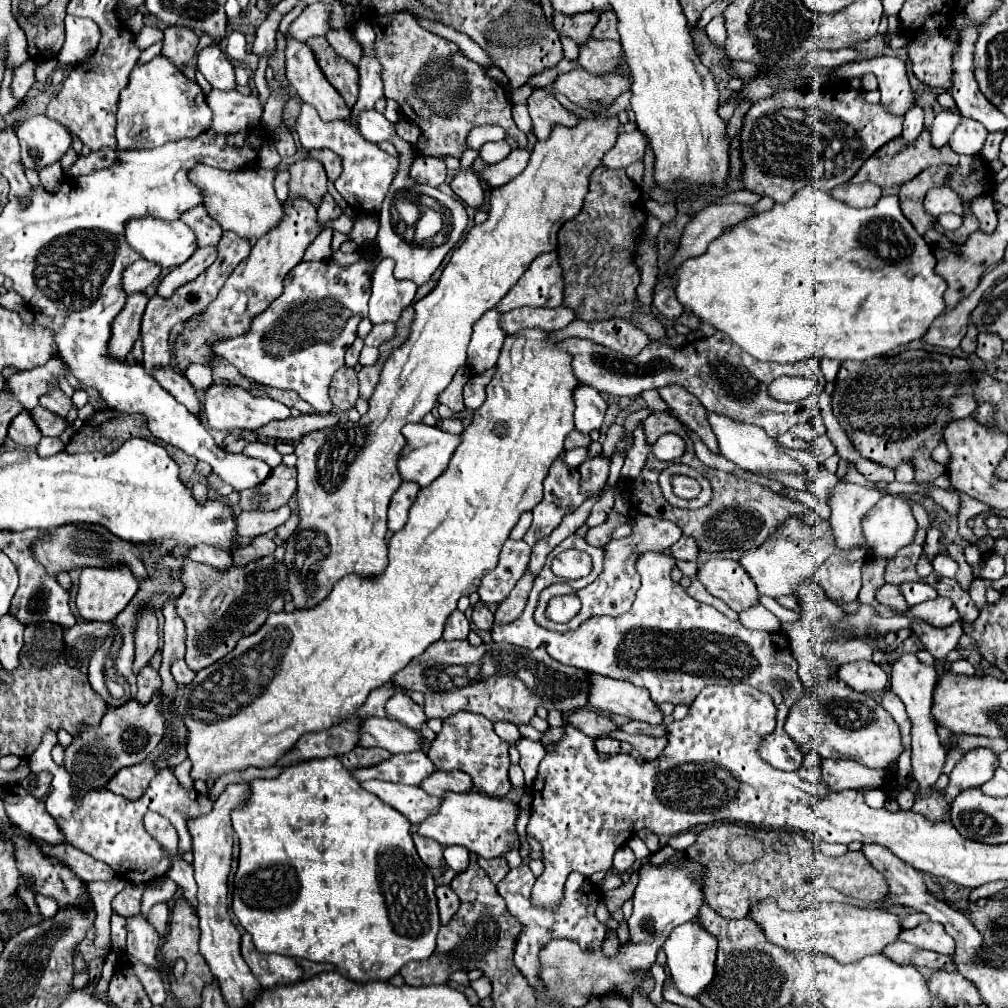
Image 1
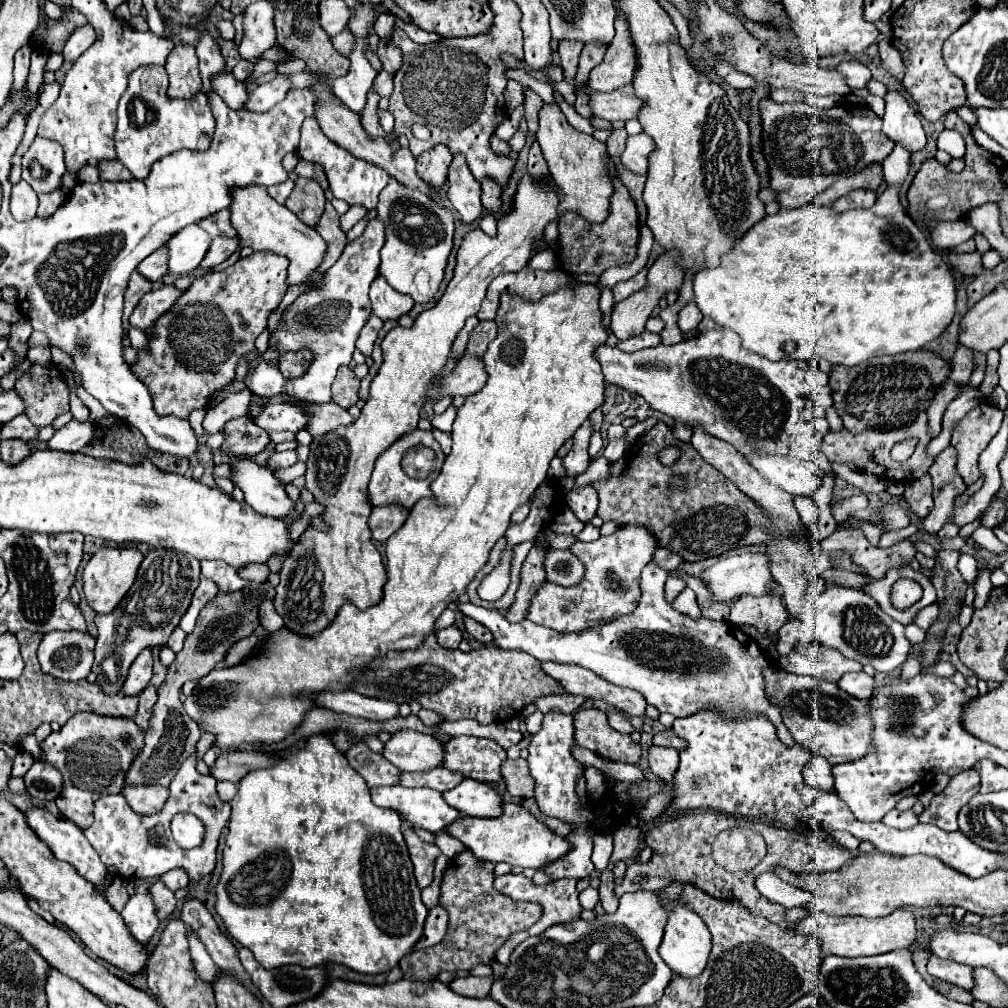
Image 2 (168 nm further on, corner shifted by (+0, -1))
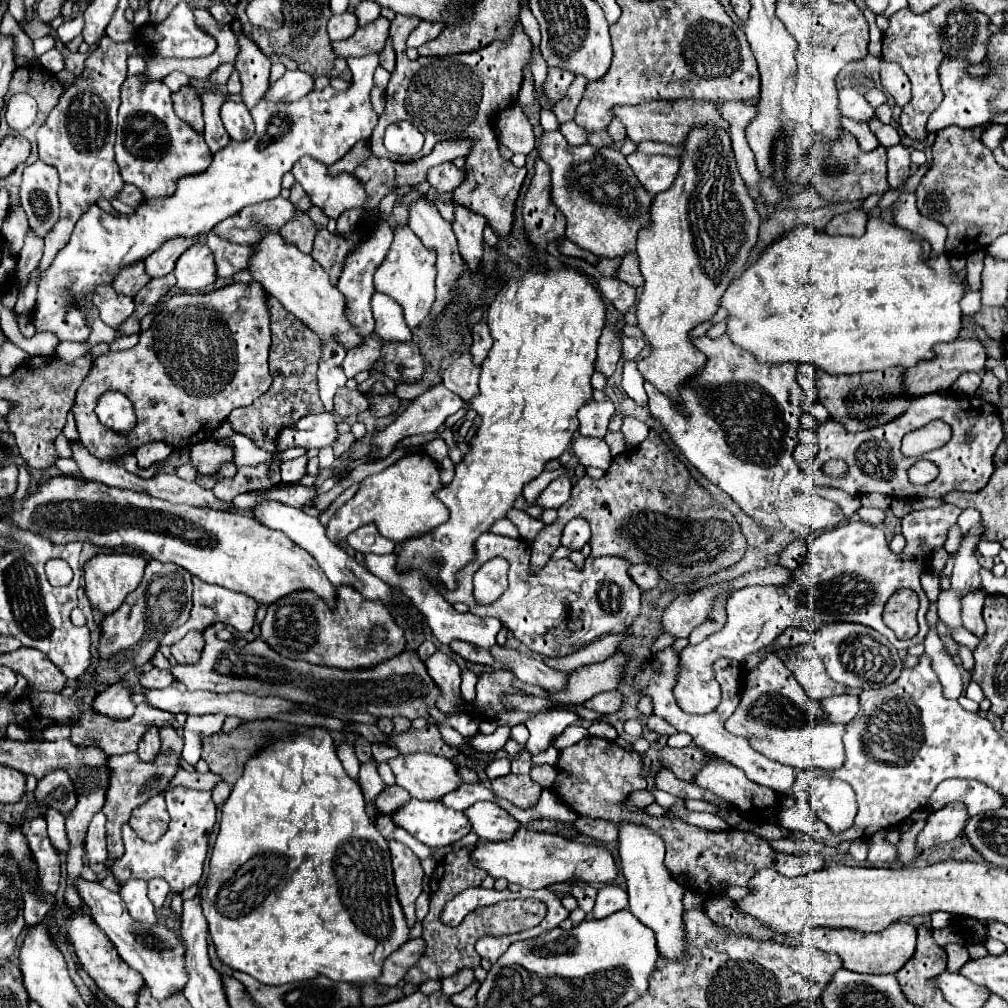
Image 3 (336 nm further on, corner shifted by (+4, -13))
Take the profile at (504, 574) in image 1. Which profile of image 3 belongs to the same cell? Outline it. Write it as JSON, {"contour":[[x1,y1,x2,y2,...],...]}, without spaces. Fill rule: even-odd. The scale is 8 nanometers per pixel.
{"contour":[[486,533,476,541,476,559,458,573,458,589,444,593,448,603,466,603,470,613,480,617,496,617,514,633,518,641,546,657,564,657,588,643,624,631,640,613,640,587,628,575,628,559,614,555,588,557,586,565,578,569,568,557,550,561,536,575,530,573,530,543],[504,557,510,563,508,589,492,605,478,605,472,597,472,575,490,559]]}

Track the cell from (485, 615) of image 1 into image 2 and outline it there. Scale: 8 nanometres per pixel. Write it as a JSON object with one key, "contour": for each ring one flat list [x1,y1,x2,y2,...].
{"contour":[[464,619,464,625,466,625,466,631,474,637,474,639,478,639,478,641,482,641,482,643,490,643,492,641,492,633,488,631,488,629,484,629,484,627,480,627,480,623,476,623,474,619]]}

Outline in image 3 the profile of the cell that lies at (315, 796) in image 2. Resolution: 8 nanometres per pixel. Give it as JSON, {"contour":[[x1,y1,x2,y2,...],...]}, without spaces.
{"contour":[[306,729,304,735,294,739,284,739,280,743,266,745,256,757,248,761,244,767,244,775,236,781,228,801,222,807,220,819,220,833,212,851,210,859,210,873,206,879,206,887,202,891,202,911,208,919,210,937,216,945,218,957,224,965,236,971,244,971,258,979,264,985,286,985,294,981,314,979,316,975,324,975,332,981,346,981,346,983,368,983,376,981,382,973,384,961,404,945,410,937,410,927,404,919,404,911,400,909,400,901,396,895,394,875,392,875,392,857,388,851,388,841,380,835,372,819,364,811,364,795,360,785,352,781,340,759,336,757,336,747,328,731,324,729]]}

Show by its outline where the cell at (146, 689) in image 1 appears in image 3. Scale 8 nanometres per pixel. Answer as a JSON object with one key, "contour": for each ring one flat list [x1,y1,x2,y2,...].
{"contour":[[152,727,152,729,148,729,148,733,144,733,144,739,140,739,138,755,140,755,140,759,144,759,144,761,152,761,152,759,156,757,158,749,160,749,158,731,154,731,154,727]]}

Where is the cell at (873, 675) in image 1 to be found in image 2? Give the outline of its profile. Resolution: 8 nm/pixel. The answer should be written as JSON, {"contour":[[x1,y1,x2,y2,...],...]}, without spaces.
{"contour":[[848,673,838,681,838,687,856,699,870,699,874,693,874,677,862,673]]}

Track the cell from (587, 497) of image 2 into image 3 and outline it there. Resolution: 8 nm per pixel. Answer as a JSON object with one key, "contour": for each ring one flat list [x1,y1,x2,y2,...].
{"contour":[[576,517,564,527,564,533,562,533,562,545,564,547,580,551,584,547,584,543,588,543,588,539,590,539,590,527,588,527,586,519]]}

